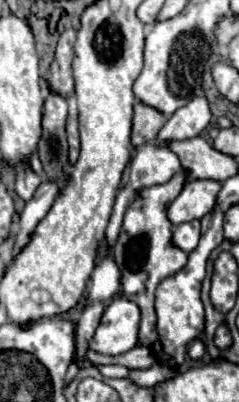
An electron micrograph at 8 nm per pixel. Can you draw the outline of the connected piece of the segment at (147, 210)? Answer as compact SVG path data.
M181 172L181 174L173 176L173 180L169 180L167 184L143 188L137 194L137 198L129 204L125 218L123 218L119 240L113 246L113 258L121 270L123 296L133 300L141 308L141 328L139 328L141 346L151 346L157 340L157 328L155 328L157 318L155 318L155 310L153 310L157 284L161 280L173 276L175 272L179 272L187 260L185 252L171 246L171 228L173 226L167 218L167 208L177 198L177 194L181 192L185 182L187 182L185 172Z

